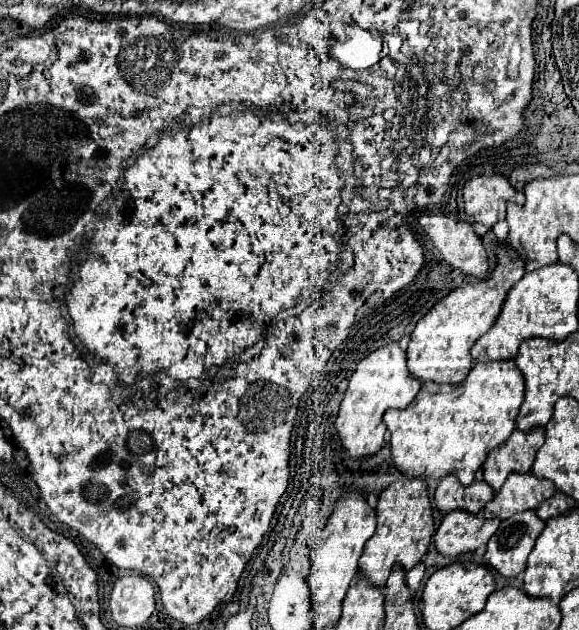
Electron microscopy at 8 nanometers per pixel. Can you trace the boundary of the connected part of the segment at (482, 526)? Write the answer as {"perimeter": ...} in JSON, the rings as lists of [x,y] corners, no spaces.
{"perimeter":[[[455,510],[445,514],[437,532],[435,532],[435,548],[443,556],[459,556],[477,550],[481,544],[495,534],[499,528],[499,518],[481,518],[477,514],[469,514],[463,510]]]}

